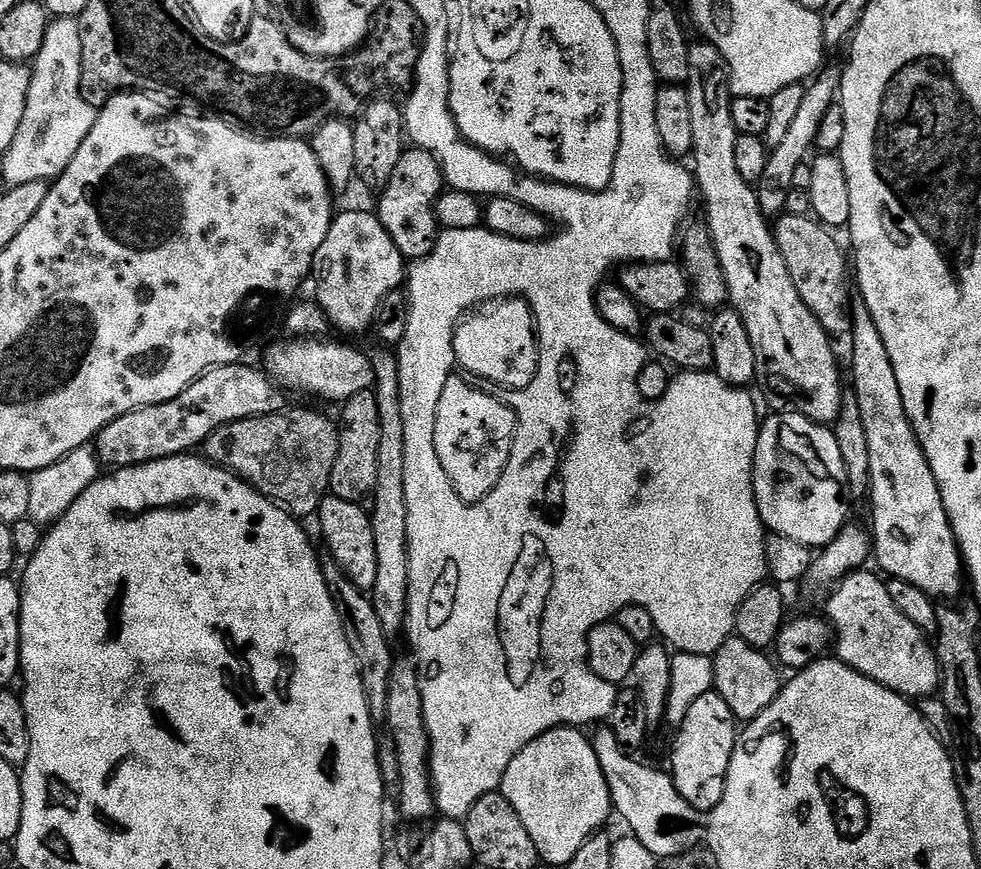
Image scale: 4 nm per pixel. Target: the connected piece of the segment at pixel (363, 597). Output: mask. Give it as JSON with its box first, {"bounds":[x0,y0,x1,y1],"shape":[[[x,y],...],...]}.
{"bounds":[320,559,394,725],"shape":[[[321,559],[320,569],[326,578],[330,598],[334,598],[338,618],[342,618],[342,630],[346,630],[346,642],[350,642],[350,650],[354,650],[354,662],[358,662],[358,670],[362,674],[362,686],[366,690],[373,725],[383,725],[386,718],[386,694],[390,691],[390,670],[394,663],[392,648],[388,645],[389,633],[384,632],[382,622],[378,622],[378,613],[372,605],[371,595],[354,586],[354,582],[350,582],[350,578],[342,574],[336,560]]]}

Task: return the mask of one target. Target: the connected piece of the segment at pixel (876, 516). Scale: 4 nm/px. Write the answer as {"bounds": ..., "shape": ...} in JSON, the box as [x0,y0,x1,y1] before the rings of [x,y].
{"bounds":[850,298,962,602],"shape":[[[856,298],[850,304],[850,337],[852,336],[852,384],[850,390],[858,398],[858,410],[862,410],[862,426],[866,426],[866,446],[870,446],[870,501],[872,500],[872,528],[870,539],[874,545],[874,560],[880,563],[879,571],[885,577],[910,582],[910,586],[918,586],[928,596],[940,602],[952,602],[960,592],[960,576],[962,580],[962,557],[960,547],[956,545],[956,536],[946,514],[946,506],[942,502],[942,494],[938,490],[938,482],[934,478],[934,470],[930,470],[930,462],[926,462],[926,454],[914,434],[911,422],[908,421],[906,406],[902,402],[902,390],[898,390],[898,378],[894,378],[894,366],[890,362],[890,354],[886,354],[886,342],[882,342],[882,334],[878,334],[878,326],[874,326],[874,318],[870,318],[870,310],[863,299]]]}

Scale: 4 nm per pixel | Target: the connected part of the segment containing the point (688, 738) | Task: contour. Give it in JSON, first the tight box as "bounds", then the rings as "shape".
{"bounds":[670,690,738,814],"shape":[[[714,690],[695,697],[689,704],[692,705],[685,710],[684,721],[672,744],[670,775],[676,783],[678,794],[682,794],[682,798],[686,798],[696,812],[712,814],[718,802],[722,802],[726,790],[730,758],[738,739],[738,721],[730,706],[726,706],[726,698]]]}

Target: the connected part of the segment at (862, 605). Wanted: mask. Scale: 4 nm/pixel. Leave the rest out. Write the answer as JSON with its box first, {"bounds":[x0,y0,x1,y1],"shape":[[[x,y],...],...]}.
{"bounds":[826,571,940,702],"shape":[[[868,571],[852,572],[831,589],[832,597],[828,600],[826,620],[834,633],[835,659],[913,702],[935,697],[940,686],[940,664],[936,661],[935,647],[930,643],[929,637],[928,640],[924,637],[927,636],[925,629],[910,622],[910,618],[906,618],[906,614],[894,606],[894,598],[890,598],[887,583],[875,571]]]}

